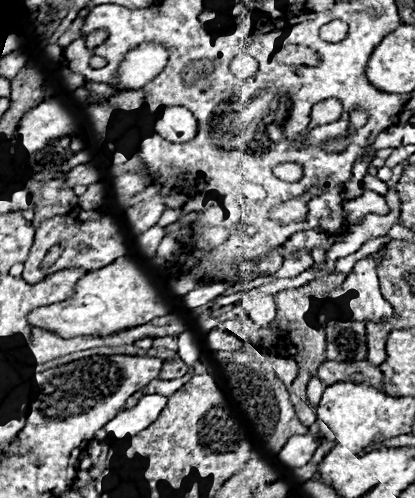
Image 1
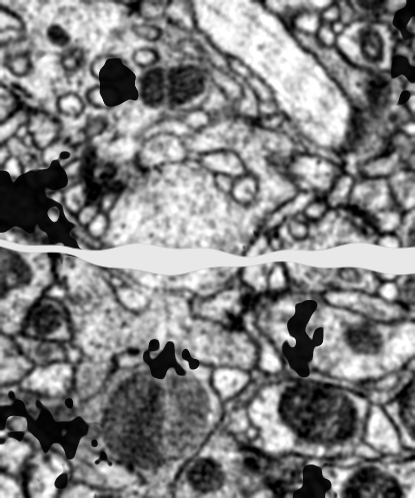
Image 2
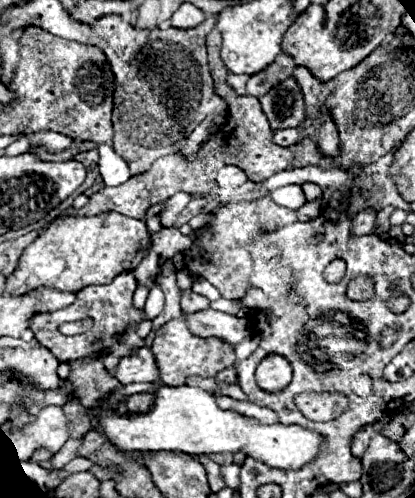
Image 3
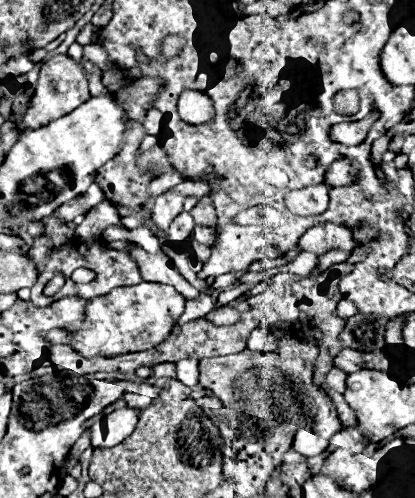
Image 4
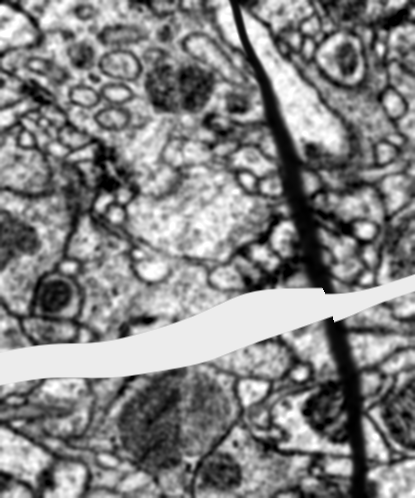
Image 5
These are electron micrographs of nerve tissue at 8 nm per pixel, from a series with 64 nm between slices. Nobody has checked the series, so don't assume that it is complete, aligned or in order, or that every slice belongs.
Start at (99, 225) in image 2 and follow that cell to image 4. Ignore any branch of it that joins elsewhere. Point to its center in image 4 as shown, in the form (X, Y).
(305, 262)

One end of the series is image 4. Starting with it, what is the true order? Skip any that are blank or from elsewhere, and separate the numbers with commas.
4, 1, 3, 5, 2

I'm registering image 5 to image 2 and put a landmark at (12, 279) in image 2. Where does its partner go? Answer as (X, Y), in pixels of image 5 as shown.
(18, 249)

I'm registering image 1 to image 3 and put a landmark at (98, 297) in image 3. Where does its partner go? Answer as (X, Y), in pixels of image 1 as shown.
(107, 251)

